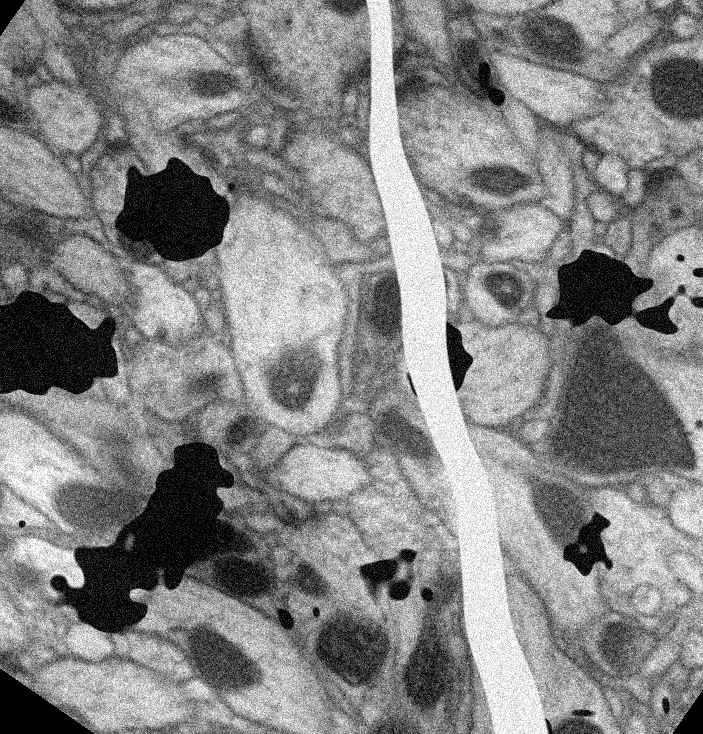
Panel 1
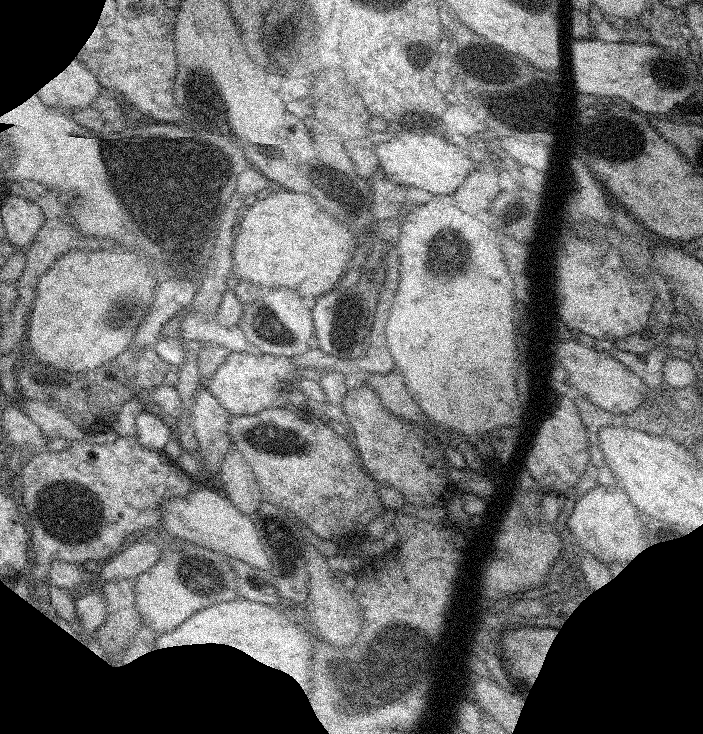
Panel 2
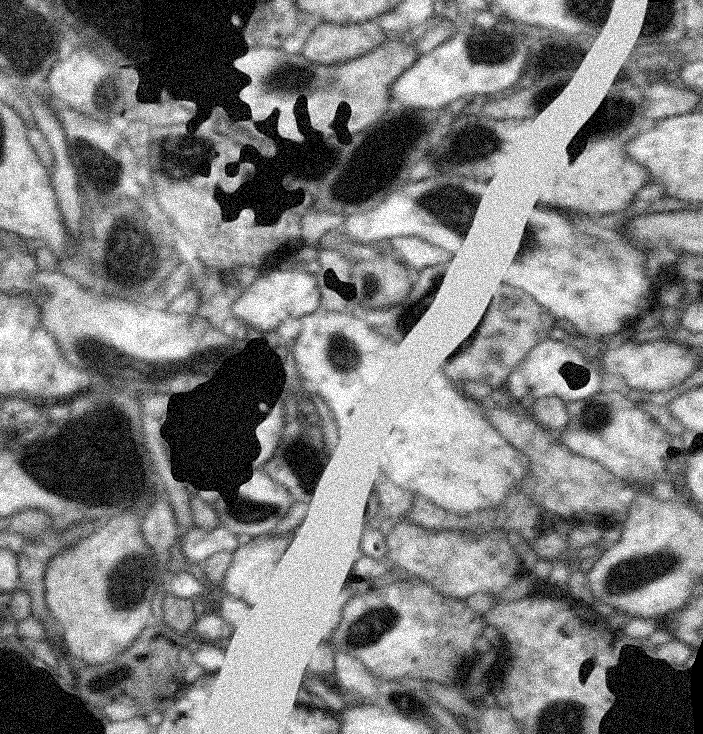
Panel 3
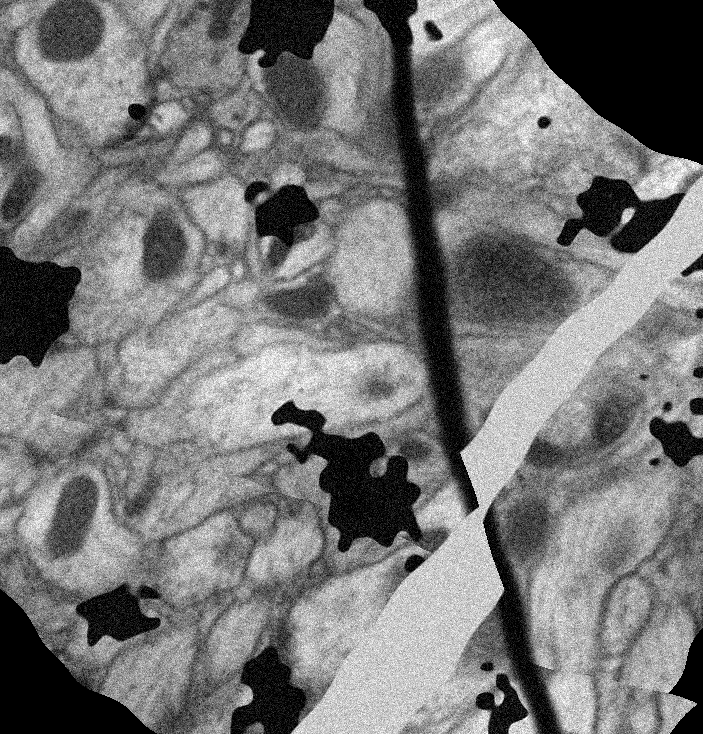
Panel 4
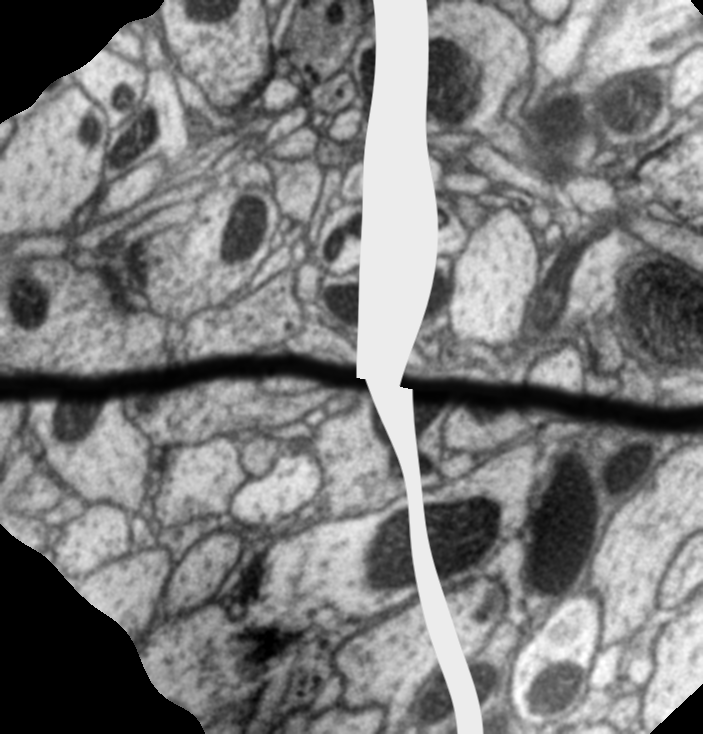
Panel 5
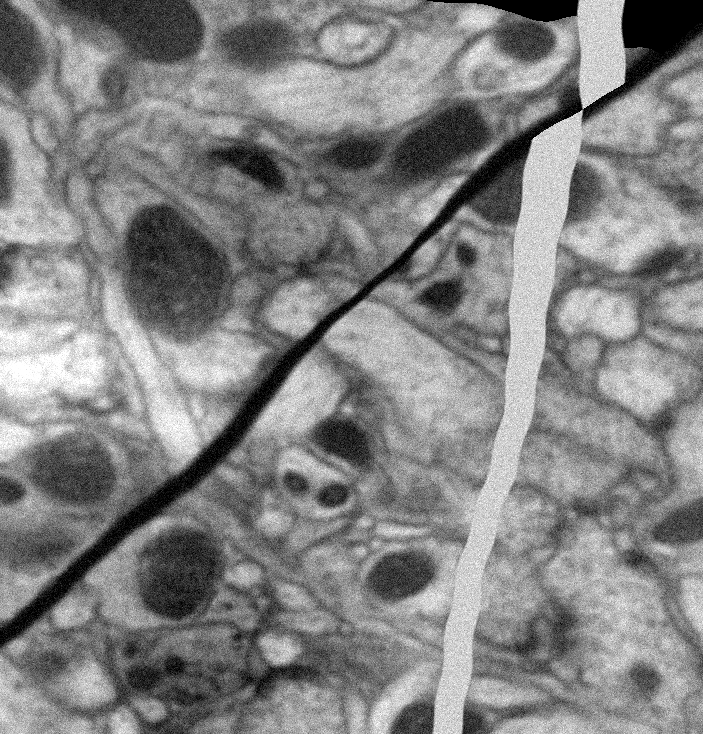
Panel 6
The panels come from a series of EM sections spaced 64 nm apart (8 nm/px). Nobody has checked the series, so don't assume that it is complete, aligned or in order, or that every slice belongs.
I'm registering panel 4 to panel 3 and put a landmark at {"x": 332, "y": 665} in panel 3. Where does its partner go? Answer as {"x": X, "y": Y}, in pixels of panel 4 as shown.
{"x": 156, "y": 181}

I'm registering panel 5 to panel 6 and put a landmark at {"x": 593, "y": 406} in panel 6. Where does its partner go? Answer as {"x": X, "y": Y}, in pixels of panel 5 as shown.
{"x": 223, "y": 425}

